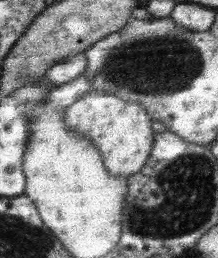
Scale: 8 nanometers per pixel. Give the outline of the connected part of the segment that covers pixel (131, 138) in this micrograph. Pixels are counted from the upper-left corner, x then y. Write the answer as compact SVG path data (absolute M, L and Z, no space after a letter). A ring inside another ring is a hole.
M89 90L76 102L66 107L64 121L66 128L80 134L82 138L86 138L90 144L98 148L102 156L102 164L106 166L106 172L110 172L112 176L127 178L140 171L149 158L150 146L153 146L150 116L136 102L126 102L120 100L118 96L100 90Z

